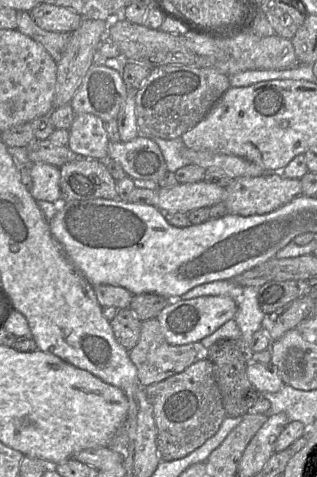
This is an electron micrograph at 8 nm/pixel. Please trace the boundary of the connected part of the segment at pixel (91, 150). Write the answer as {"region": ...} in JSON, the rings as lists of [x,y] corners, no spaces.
{"region":[[[76,114],[69,129],[68,147],[78,158],[109,159],[110,140],[103,121],[93,114]]]}

